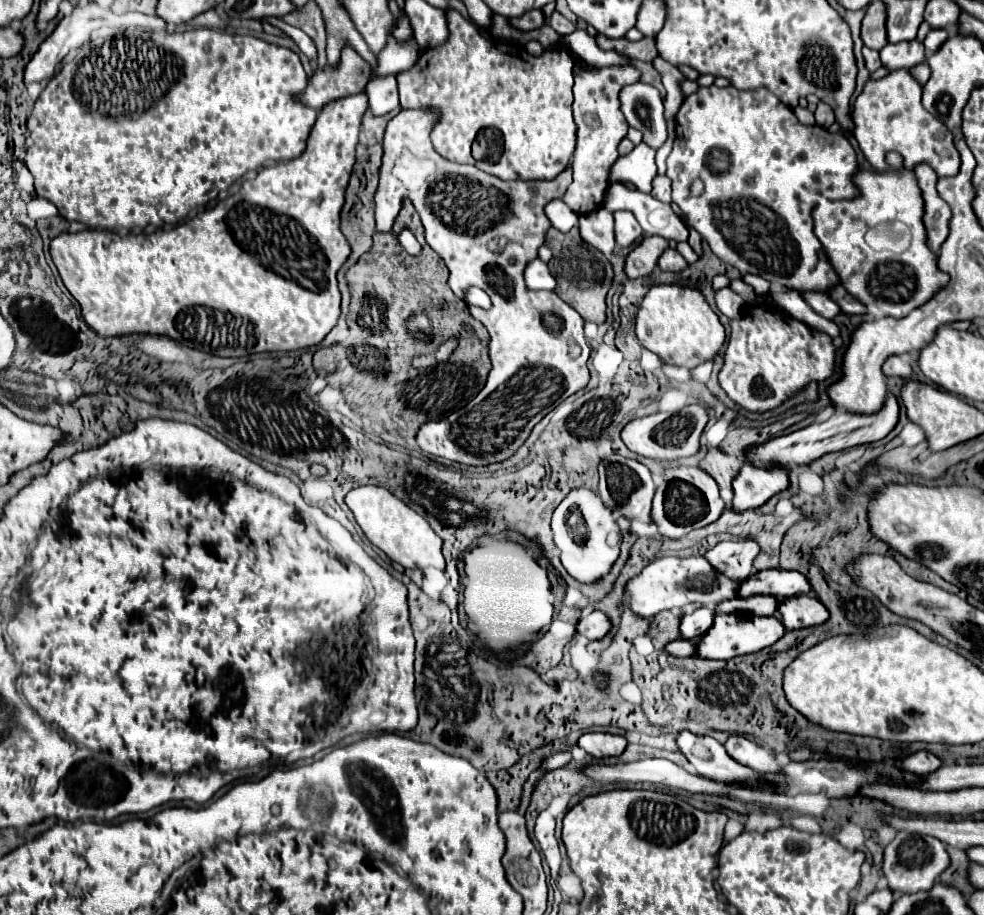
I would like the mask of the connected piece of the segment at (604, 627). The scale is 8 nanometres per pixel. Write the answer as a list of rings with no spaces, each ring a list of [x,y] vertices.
[[[593,610],[585,620],[577,624],[577,634],[587,636],[589,640],[601,640],[611,630],[611,620],[601,612]]]

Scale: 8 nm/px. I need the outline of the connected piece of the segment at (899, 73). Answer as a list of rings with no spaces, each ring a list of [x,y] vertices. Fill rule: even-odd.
[[[891,70],[881,80],[869,80],[853,104],[853,122],[853,136],[875,170],[891,170],[885,162],[887,152],[899,152],[905,170],[913,170],[917,164],[929,164],[939,178],[955,176],[959,170],[961,162],[953,146],[953,134],[941,120],[923,108],[921,84],[911,76],[911,70]]]

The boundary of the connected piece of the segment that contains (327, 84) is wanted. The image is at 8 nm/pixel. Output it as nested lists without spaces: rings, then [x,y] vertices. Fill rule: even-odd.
[[[345,46],[341,50],[339,66],[317,70],[309,80],[307,90],[301,94],[301,102],[311,108],[323,108],[333,100],[363,92],[370,73],[369,64],[353,48]]]

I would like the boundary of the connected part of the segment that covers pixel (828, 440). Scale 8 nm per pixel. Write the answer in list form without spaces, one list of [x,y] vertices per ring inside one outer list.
[[[887,394],[887,400],[883,404],[883,408],[879,412],[873,414],[855,414],[849,410],[841,410],[837,408],[835,414],[823,422],[823,424],[811,424],[803,430],[797,430],[793,434],[787,436],[779,436],[769,440],[763,446],[753,446],[749,450],[749,458],[755,466],[783,466],[783,468],[791,468],[793,464],[809,464],[829,452],[839,452],[851,446],[859,446],[859,444],[871,444],[877,442],[881,438],[885,438],[897,424],[899,420],[899,404],[897,398],[893,394]]]

